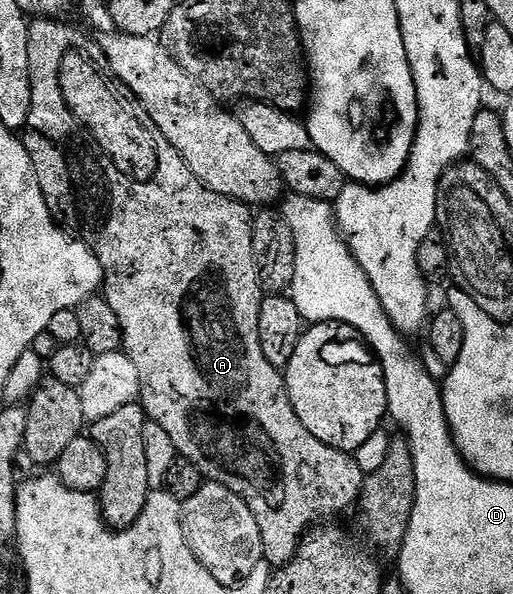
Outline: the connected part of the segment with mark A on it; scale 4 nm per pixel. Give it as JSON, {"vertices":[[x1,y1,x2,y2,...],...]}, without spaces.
{"vertices":[[36,18,28,25,30,118,23,129,22,139,30,154,30,162,34,166,38,186,46,198,46,206,52,211,52,215,57,221,77,220,80,223,81,233,79,232,79,235,84,243,92,249,92,253,102,266,104,271,102,295,106,302,110,302,110,306,114,309,114,314,122,326,122,338,124,339,122,351,130,358,130,362,134,362,134,370,138,370,138,378,141,383,138,400,144,406,147,419,153,424,162,426,162,430,166,430,166,434,170,434,170,442,174,442,177,453,194,466,198,466,198,470,211,483,221,484,234,490,234,494,238,494,238,498,242,498,242,502,246,502,246,506,250,506,250,514,254,514,254,522,258,522,258,530,262,530,264,559,272,565,273,569,281,568,282,565,290,562,290,558,294,558,302,537,313,525,317,522,331,521,328,520,331,516,342,515,351,504,353,507,359,501,365,475,358,468,355,455,326,446,326,442,314,438,314,434,310,434,310,430,306,430,306,426,302,426,288,397,288,385,284,382,281,369,270,366,270,362,266,362,266,354,262,354,262,342,258,338,258,314,260,313,262,289,252,245,254,216,249,205,240,200,226,198,222,194,214,194,214,190,210,190,202,182,198,182,198,178,194,178,190,166,186,166,182,154,178,154,178,150,174,150,174,146,170,146,170,142,163,139,158,144,158,155,154,160,156,173,153,174,152,180,123,176,116,169,116,165,104,155,104,151,96,147,95,143,89,142,87,139,84,139,85,141,72,140,75,138,76,132,78,133,78,125,72,119,72,111,66,106,60,93,60,67,64,53,68,51,70,44,69,41,60,40,60,36,64,36,68,32,67,26,60,23,64,22,57,22,52,18]]}

